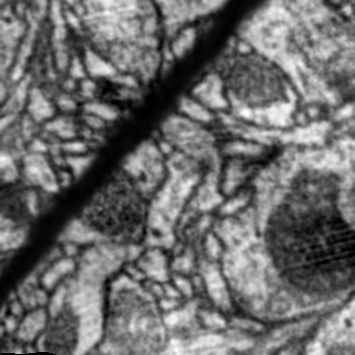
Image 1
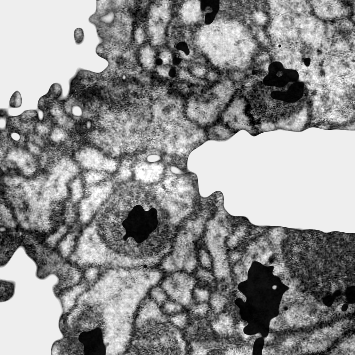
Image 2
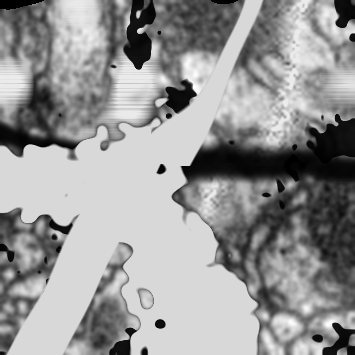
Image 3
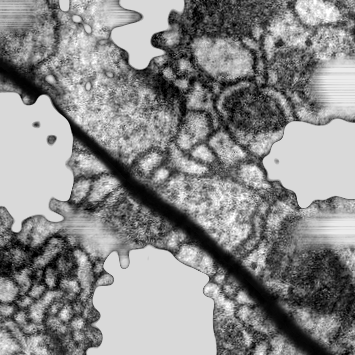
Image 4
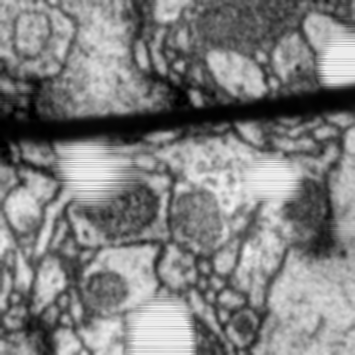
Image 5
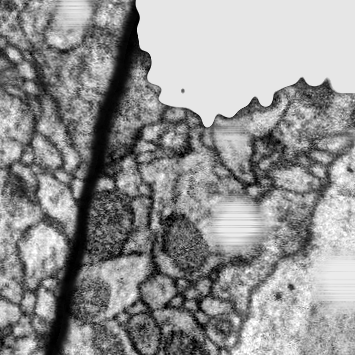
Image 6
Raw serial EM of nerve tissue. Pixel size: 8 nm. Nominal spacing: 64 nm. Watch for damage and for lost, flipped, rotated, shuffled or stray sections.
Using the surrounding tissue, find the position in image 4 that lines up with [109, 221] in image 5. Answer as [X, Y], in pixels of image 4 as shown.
[126, 229]

